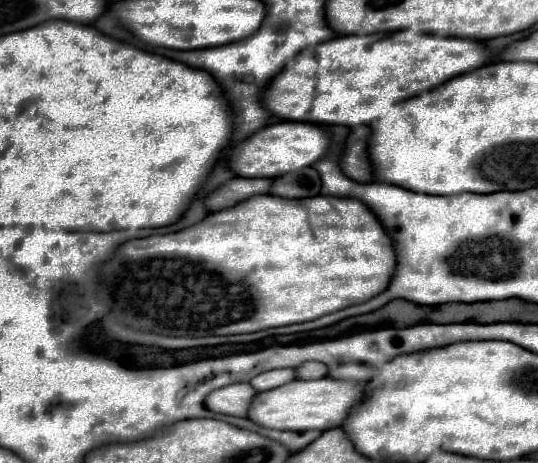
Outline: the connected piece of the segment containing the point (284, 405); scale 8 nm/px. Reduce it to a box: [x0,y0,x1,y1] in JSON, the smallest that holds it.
[249,378,363,430]

